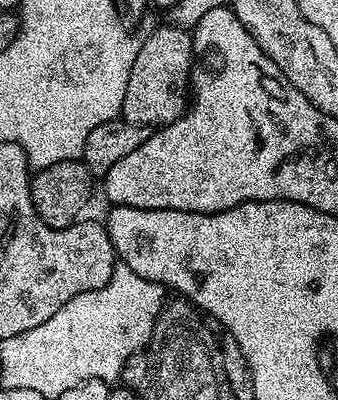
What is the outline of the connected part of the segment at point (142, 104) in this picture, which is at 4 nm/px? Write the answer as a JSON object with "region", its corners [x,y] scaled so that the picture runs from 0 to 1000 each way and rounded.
{"region":[[[533,65],[497,68],[464,70],[441,93],[417,100],[411,125],[399,135],[399,155],[388,165],[388,195],[376,195],[376,235],[364,235],[364,265],[352,273],[355,298],[444,325],[462,325],[476,313],[503,310],[536,293],[553,278],[553,243],[565,230],[565,193],[577,158],[571,93]]]}

